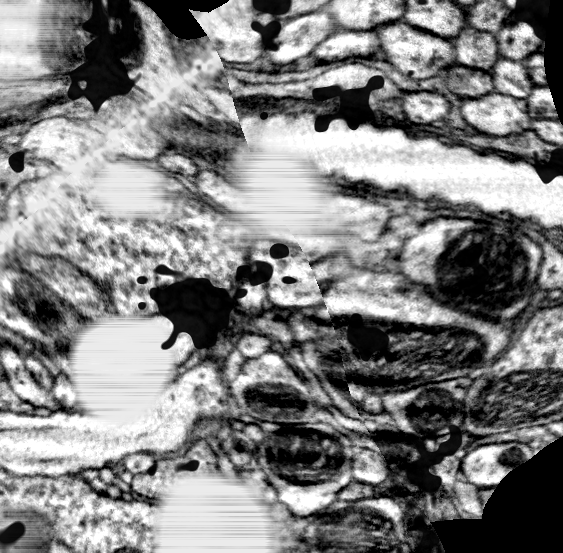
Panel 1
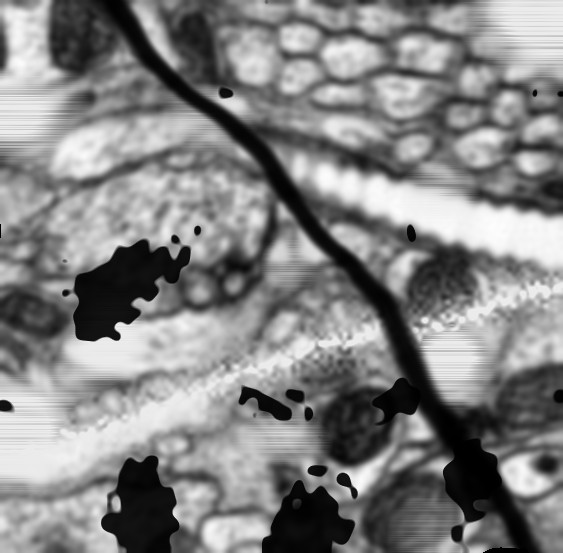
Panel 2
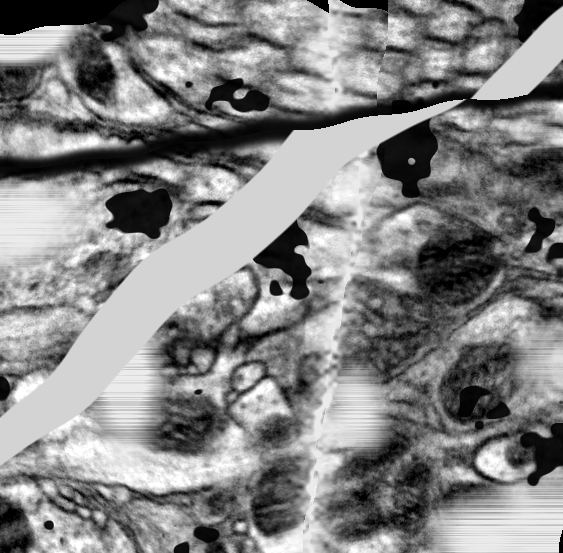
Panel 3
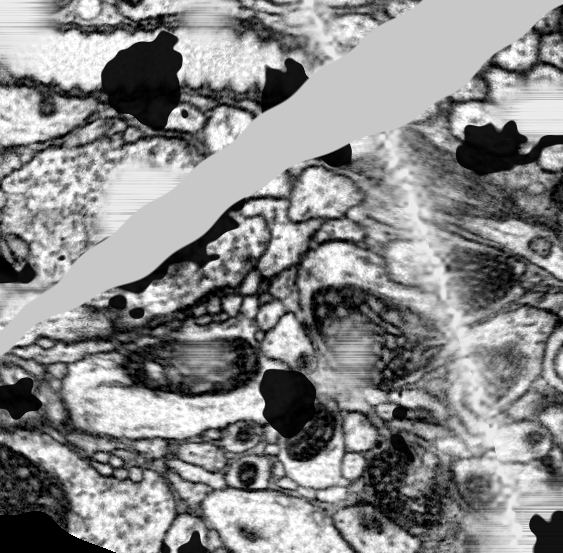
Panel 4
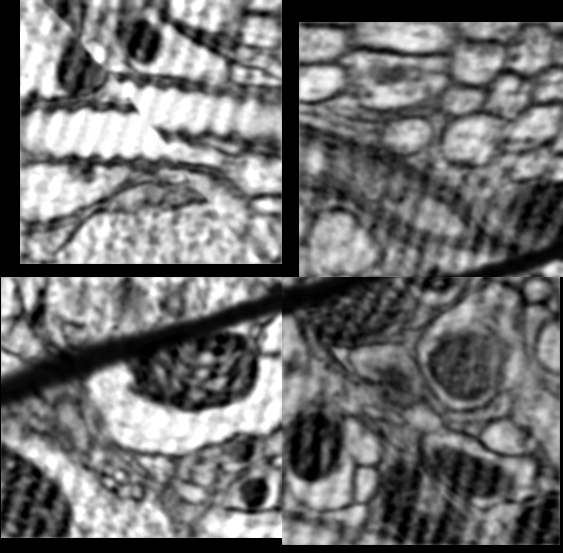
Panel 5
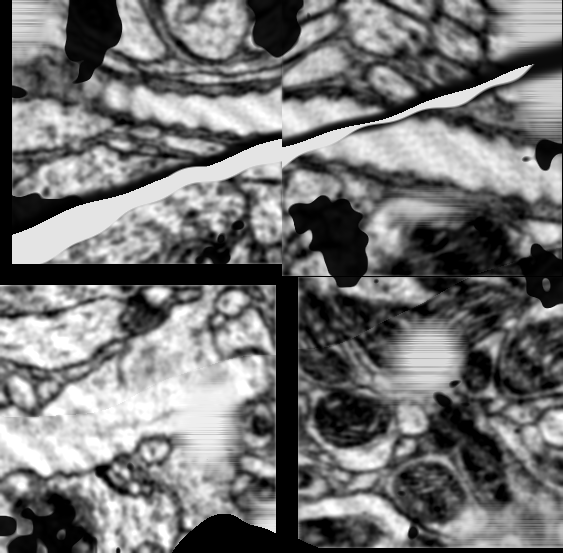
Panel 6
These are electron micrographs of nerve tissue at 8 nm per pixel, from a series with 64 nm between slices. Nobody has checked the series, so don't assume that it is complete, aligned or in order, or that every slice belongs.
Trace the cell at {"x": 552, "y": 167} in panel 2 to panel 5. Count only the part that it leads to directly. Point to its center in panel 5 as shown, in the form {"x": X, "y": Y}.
{"x": 531, "y": 165}

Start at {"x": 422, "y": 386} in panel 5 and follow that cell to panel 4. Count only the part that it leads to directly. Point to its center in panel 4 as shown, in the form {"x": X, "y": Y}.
{"x": 408, "y": 399}

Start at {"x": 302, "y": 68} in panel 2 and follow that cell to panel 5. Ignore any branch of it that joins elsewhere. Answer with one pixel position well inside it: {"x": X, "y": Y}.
{"x": 261, "y": 31}

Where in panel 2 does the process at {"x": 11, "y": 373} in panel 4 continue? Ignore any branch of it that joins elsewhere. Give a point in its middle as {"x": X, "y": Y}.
{"x": 3, "y": 354}

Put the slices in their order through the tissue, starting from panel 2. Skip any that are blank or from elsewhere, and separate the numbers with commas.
2, 1, 6, 3, 4, 5

